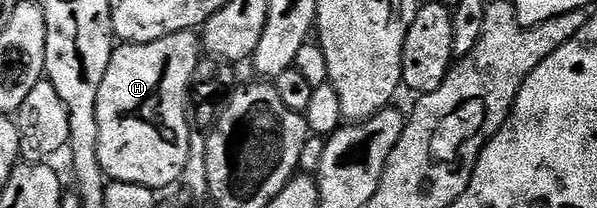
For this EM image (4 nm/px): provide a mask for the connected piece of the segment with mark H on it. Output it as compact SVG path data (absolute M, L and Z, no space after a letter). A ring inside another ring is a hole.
M195 30L179 31L173 35L162 37L158 41L149 43L124 43L117 46L110 57L110 65L106 69L106 77L102 77L102 85L98 89L98 109L96 120L98 121L98 161L109 180L118 183L133 183L134 185L146 185L153 189L168 187L171 183L179 184L184 174L184 166L188 160L190 137L193 130L188 127L188 86L193 86L195 67L202 60L202 43Z

